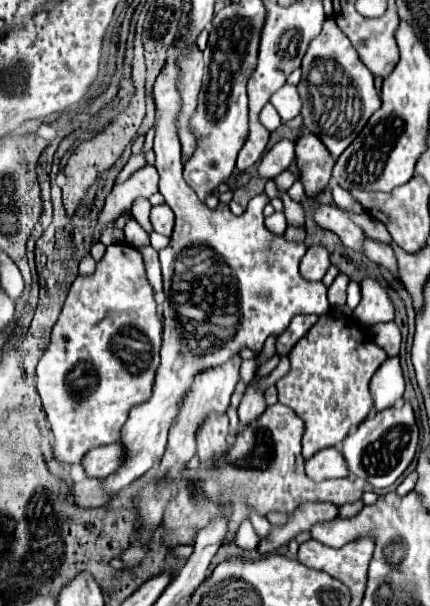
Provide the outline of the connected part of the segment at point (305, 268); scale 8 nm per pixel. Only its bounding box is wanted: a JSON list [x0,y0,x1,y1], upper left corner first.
[300,246,330,280]

